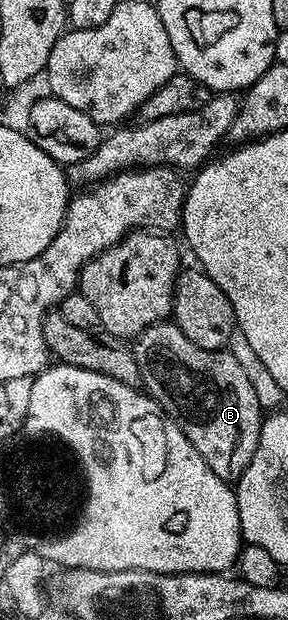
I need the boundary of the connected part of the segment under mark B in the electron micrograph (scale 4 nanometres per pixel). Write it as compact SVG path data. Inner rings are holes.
M169 320L139 333L133 338L132 348L145 392L184 431L192 447L200 451L200 459L212 467L217 477L227 483L237 482L248 463L252 463L252 455L256 455L264 410L234 354L226 349L196 347Z

